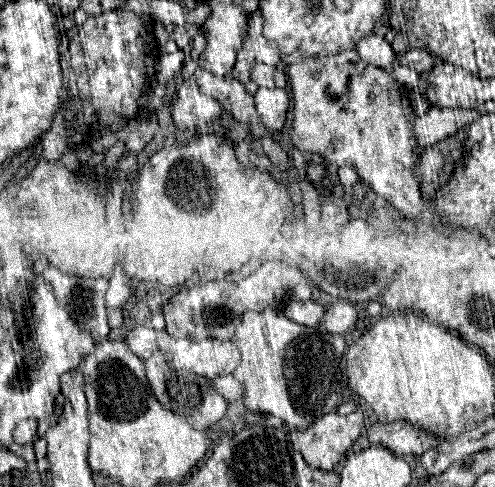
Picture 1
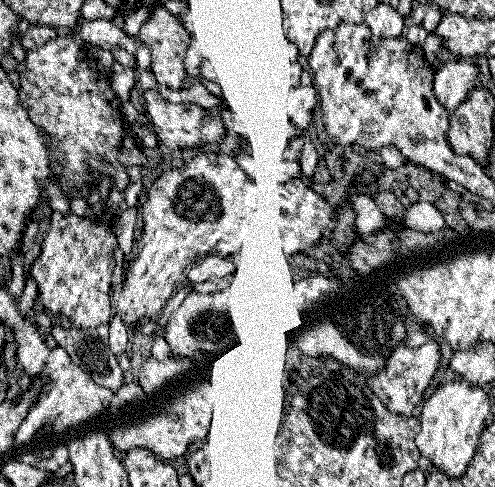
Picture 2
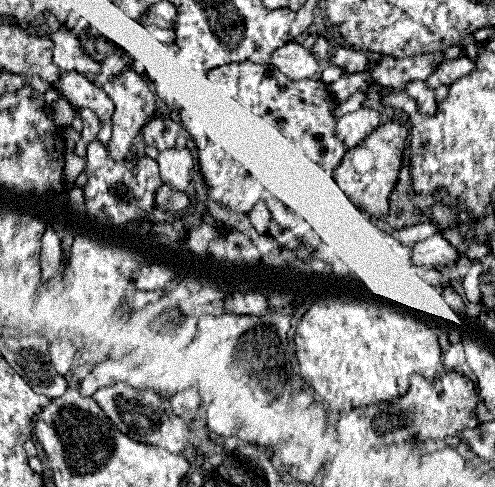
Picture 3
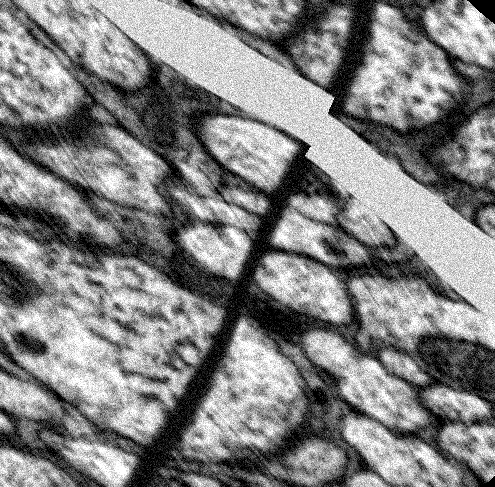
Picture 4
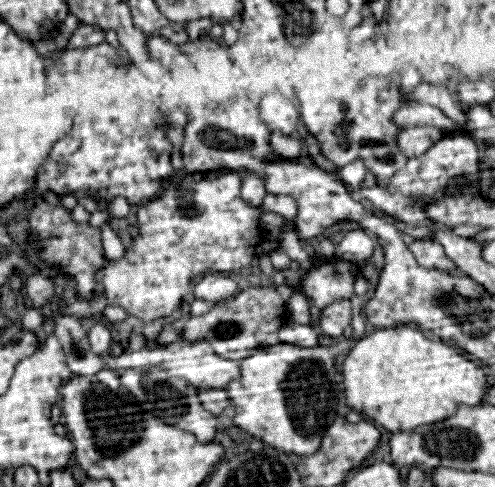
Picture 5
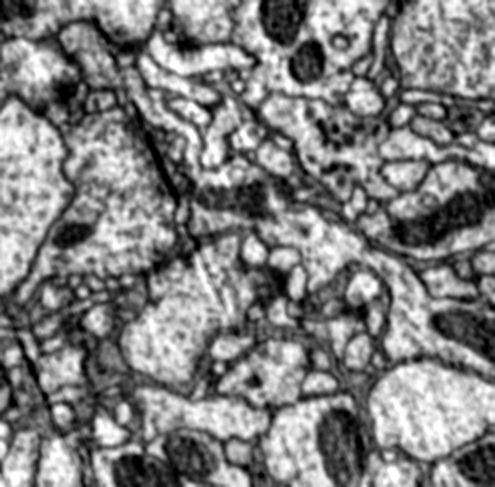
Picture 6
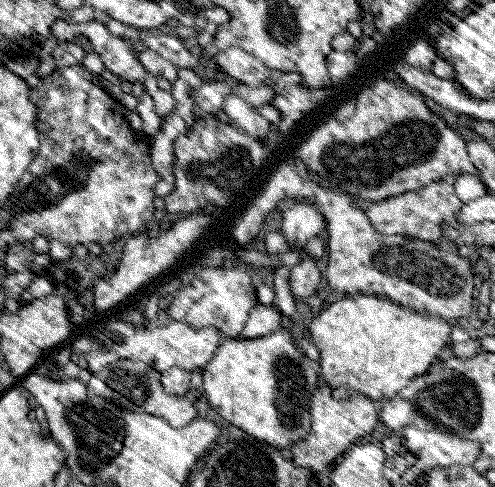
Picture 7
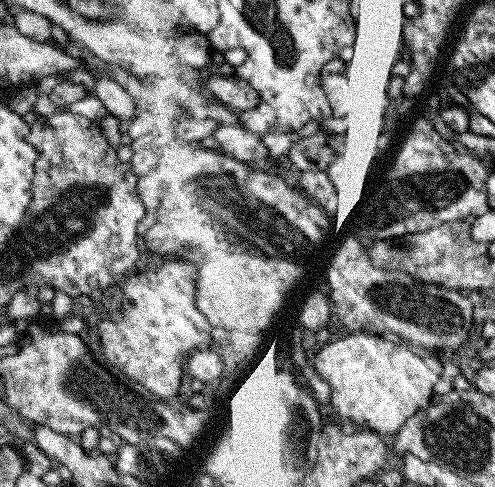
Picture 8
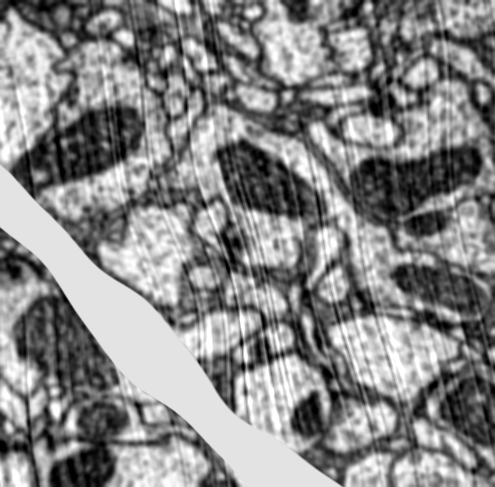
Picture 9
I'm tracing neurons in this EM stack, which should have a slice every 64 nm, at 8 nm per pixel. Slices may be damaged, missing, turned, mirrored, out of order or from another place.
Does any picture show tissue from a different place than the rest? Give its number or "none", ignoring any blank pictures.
4

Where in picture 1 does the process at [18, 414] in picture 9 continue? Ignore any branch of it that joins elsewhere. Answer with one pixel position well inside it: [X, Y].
[134, 441]

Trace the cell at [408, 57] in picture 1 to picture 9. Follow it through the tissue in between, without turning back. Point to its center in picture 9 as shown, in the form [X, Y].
[458, 56]

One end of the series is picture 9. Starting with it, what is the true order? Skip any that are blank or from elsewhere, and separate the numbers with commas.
9, 8, 7, 6, 5, 3, 2, 1

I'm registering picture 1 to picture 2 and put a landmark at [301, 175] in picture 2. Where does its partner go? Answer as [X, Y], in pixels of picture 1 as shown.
[271, 172]

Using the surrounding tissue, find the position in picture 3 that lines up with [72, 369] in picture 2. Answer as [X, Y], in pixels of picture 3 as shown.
[9, 375]

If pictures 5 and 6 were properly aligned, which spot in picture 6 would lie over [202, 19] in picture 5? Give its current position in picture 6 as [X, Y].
[208, 71]

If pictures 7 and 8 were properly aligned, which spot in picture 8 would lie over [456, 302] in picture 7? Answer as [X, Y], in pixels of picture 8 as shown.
[454, 340]

